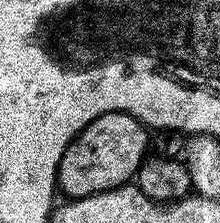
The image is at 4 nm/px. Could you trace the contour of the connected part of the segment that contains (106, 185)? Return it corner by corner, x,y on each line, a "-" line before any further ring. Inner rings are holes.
107,113
90,123
77,135
62,155
56,169
56,183
68,199
89,197
127,185
146,160
149,130
129,113

